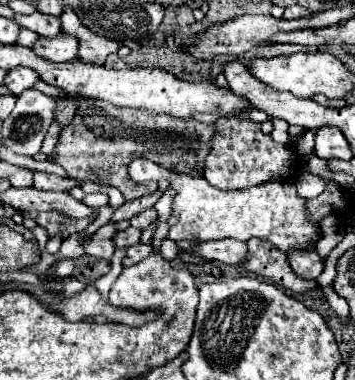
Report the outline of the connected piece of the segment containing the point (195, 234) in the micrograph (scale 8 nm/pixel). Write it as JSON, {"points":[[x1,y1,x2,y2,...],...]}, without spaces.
{"points":[[143,157,129,163,129,177,135,183,147,181,167,181,169,189,177,195,173,199,173,211,177,213,177,223,169,229,169,237,173,241,189,239,189,241,211,241,233,237,239,241,249,241,251,237,265,239,273,243,279,251,289,249,307,249,311,241,317,241,321,231,315,225,305,221,305,199,301,199,295,191,295,183,291,181,269,181,249,189,239,191,221,191,211,187,205,177,189,177,173,173,153,161]]}

